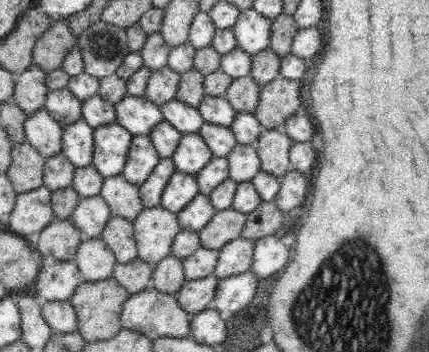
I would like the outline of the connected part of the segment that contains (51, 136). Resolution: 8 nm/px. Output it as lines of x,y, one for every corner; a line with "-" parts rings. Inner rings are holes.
41,108
28,115
23,123
26,142
31,144
45,160
62,152
62,126

